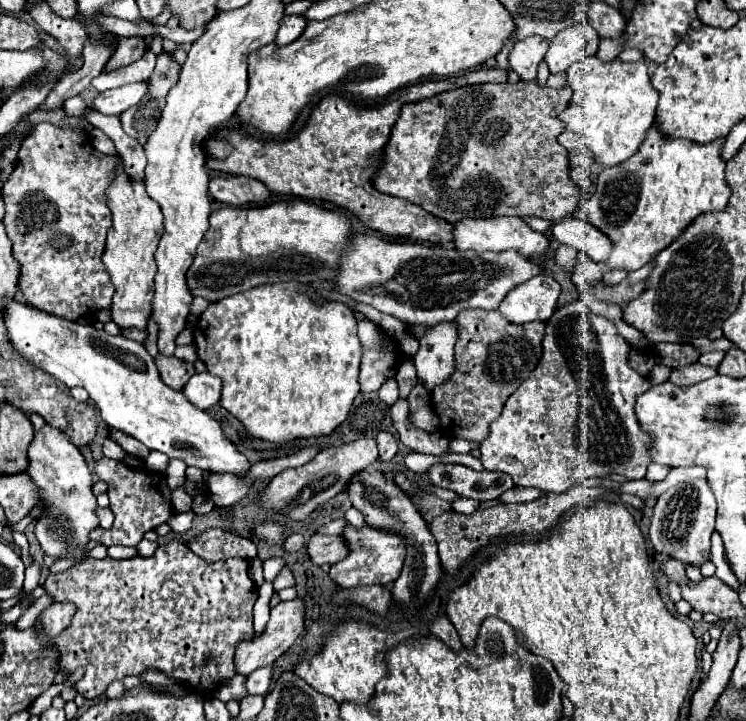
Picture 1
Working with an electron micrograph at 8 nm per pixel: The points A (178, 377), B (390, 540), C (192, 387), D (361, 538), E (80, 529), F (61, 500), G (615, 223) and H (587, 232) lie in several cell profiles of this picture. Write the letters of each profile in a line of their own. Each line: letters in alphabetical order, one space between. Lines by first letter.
A
B D
C
E F
G
H

